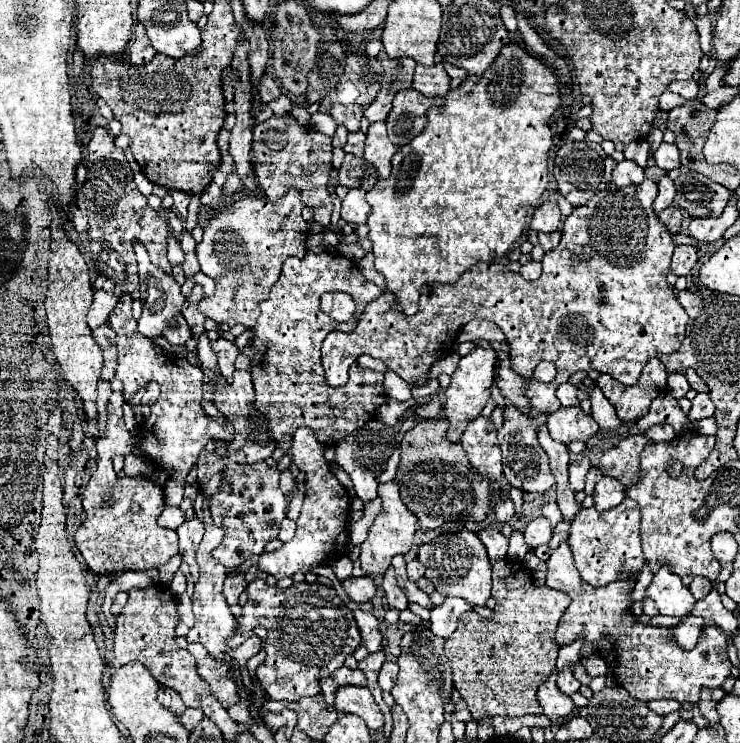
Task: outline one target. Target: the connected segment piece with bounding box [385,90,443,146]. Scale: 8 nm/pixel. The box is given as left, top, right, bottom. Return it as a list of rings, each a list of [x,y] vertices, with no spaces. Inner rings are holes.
[[[415,90],[397,92],[397,96],[393,98],[393,108],[385,120],[391,142],[395,146],[409,144],[425,128],[427,124],[425,112],[441,102],[443,98],[427,98],[423,94],[417,94]]]

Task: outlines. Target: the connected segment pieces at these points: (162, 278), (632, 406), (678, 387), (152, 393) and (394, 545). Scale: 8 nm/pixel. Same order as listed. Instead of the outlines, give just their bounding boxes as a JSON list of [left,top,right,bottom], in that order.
[[133,242,185,340],[597,358,667,422],[669,372,689,400],[141,381,160,406],[361,480,417,576]]

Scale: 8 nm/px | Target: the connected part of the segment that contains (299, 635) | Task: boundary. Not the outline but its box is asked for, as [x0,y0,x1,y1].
[237,580,361,702]

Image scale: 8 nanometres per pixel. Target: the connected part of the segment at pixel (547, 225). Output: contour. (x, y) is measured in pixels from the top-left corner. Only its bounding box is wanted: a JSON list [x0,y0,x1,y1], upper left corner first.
[529,200,561,232]

